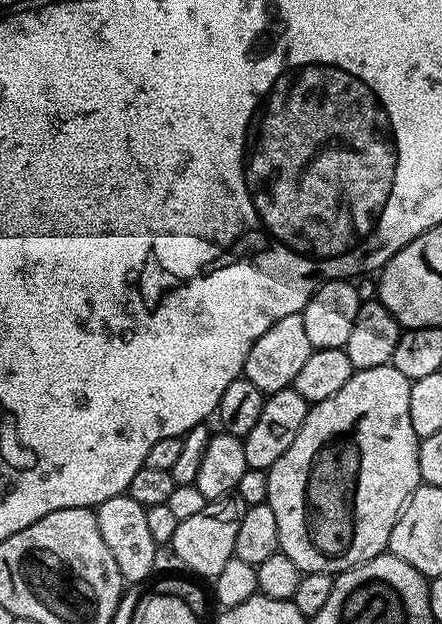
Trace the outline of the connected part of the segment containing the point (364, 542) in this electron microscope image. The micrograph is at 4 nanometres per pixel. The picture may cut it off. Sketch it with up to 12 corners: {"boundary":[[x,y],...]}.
{"boundary":[[354,371],[269,468],[280,554],[382,554],[423,483],[411,380]]}

